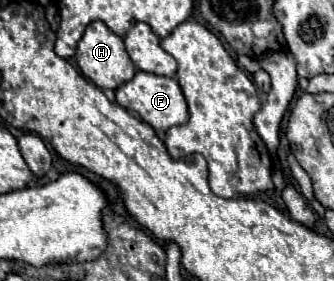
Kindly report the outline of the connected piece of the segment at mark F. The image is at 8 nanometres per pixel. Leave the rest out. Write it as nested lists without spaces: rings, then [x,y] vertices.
[[[137,71],[135,77],[123,85],[119,85],[115,89],[117,95],[117,103],[121,107],[133,109],[145,123],[149,123],[155,131],[163,129],[167,131],[169,127],[175,125],[183,125],[189,119],[189,111],[187,111],[187,103],[185,97],[181,93],[181,87],[177,83],[177,79],[173,77],[161,77],[161,75],[153,75],[153,73],[145,73],[145,71]]]

